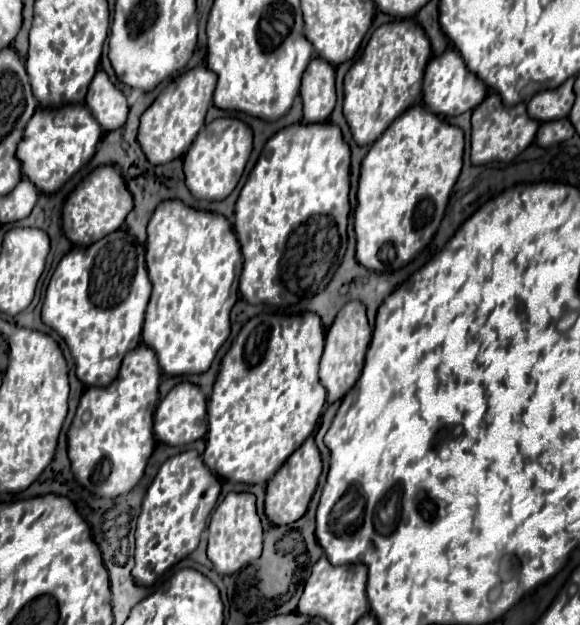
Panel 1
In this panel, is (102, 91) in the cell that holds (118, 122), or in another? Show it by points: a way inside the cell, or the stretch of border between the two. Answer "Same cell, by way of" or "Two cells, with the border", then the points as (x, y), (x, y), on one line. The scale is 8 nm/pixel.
Same cell, by way of (110, 108)

